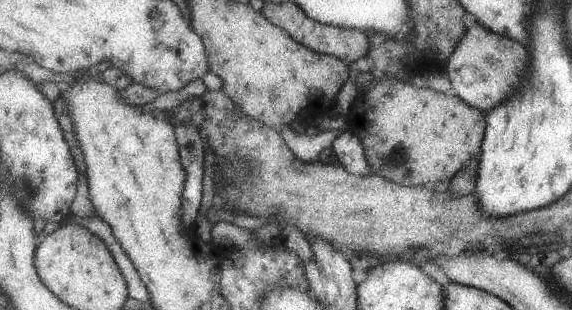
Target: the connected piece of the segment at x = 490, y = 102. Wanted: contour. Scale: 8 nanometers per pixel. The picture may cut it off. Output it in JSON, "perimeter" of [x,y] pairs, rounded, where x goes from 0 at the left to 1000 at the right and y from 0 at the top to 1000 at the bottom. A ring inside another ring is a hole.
{"perimeter":[[[822,65],[815,119],[801,139],[799,161],[778,213],[780,232],[790,255],[795,306],[851,368],[874,345],[878,332],[885,332],[885,319],[892,319],[906,287],[916,281],[920,255],[930,255],[934,184],[927,190],[913,139],[857,100],[832,65]]]}

